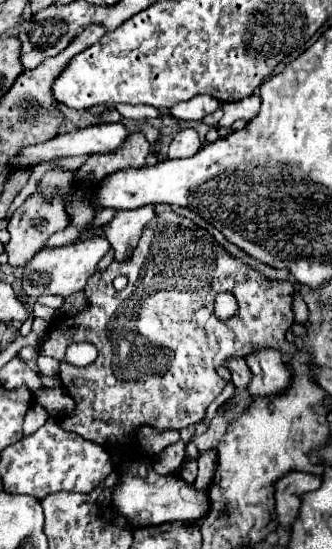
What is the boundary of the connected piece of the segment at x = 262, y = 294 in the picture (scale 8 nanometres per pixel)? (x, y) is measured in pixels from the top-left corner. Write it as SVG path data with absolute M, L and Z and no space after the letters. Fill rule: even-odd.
M172 210L156 214L150 224L144 226L142 238L126 262L112 262L104 272L96 272L86 284L86 296L88 306L84 312L56 318L50 324L50 332L40 344L40 354L60 360L58 378L64 390L76 400L76 412L66 416L62 426L86 440L102 444L112 454L114 462L118 462L116 442L144 424L158 430L181 430L200 422L206 408L220 396L227 384L218 376L216 368L224 366L234 356L246 358L264 348L274 348L286 354L284 334L294 324L292 282L264 278L238 258L226 254L206 230ZM120 274L128 278L128 286L122 292L116 292L112 280ZM224 290L234 292L240 310L232 320L222 322L214 316L214 296ZM74 342L94 344L98 348L98 358L84 368L70 366L64 362L64 352ZM78 418L98 418L102 424L78 426Z

